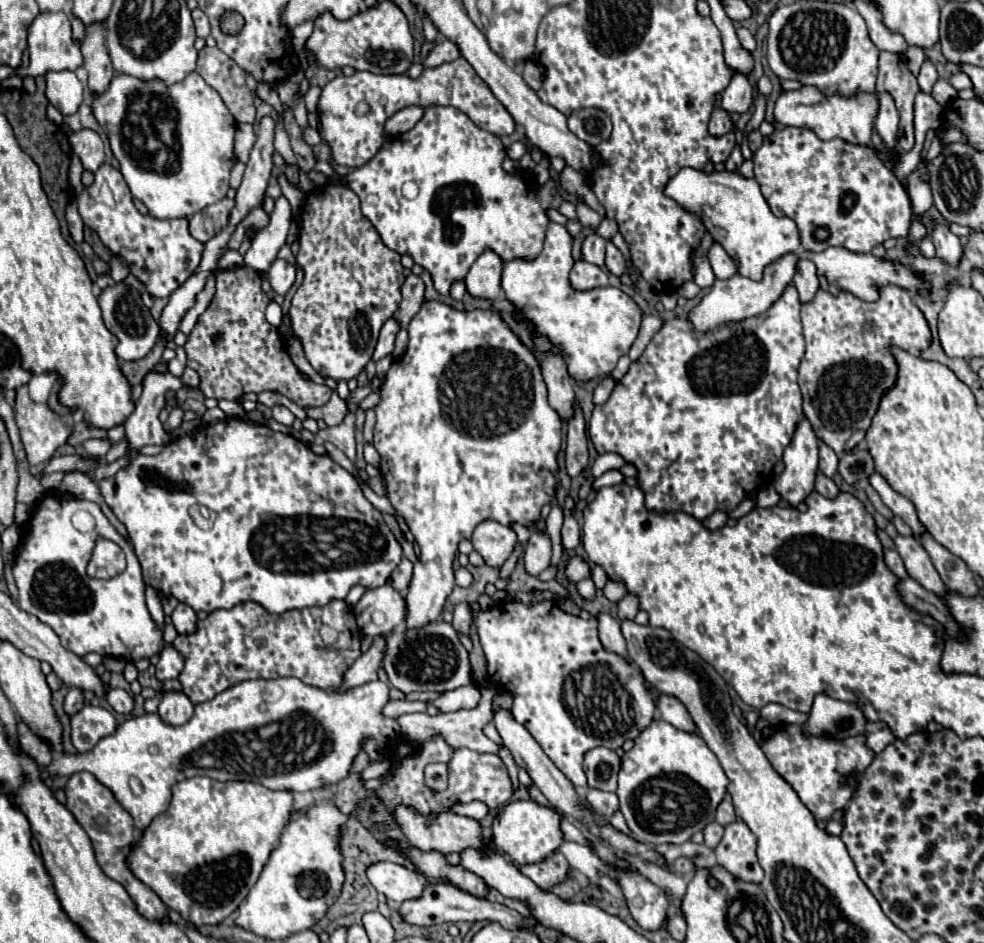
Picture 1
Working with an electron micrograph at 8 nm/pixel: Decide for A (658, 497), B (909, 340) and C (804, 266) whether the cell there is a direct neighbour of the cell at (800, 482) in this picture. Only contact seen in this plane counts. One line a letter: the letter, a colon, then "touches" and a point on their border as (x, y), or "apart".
A: touches (792, 437)
B: touches (812, 428)
C: apart

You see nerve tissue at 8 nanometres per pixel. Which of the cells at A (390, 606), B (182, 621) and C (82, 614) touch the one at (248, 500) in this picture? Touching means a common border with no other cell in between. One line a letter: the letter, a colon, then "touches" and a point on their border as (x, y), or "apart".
A: touches (376, 587)
B: touches (189, 605)
C: touches (139, 562)

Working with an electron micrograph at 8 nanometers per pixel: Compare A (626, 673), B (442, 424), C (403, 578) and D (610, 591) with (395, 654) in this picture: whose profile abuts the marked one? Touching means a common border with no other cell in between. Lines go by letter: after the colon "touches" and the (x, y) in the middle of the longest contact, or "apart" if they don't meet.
A: touches (455, 629)
B: touches (422, 625)
C: apart
D: apart

